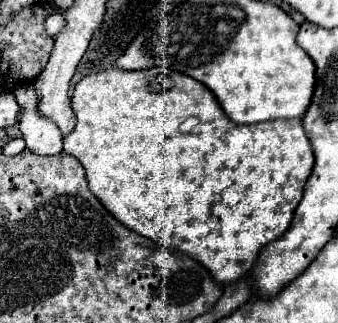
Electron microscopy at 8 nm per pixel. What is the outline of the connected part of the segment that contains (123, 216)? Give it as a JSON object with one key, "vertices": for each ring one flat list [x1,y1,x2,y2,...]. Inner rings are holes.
{"vertices":[[107,69,95,75,89,75,85,79,81,79,75,85,73,91,73,99,71,99,75,117,77,117,77,125,73,129,73,133,69,137,65,137,65,153,77,157,81,161,81,165,85,167,87,173,87,181,89,181,89,191,105,205,105,209,117,219,121,221,125,227,129,227,131,231,143,235,152,241,157,241,157,245,167,245,169,249,179,249,181,253,197,259,199,263,203,263,211,275,221,281,221,283,231,283,237,281,241,277,245,277,263,245,269,245,271,241,275,241,277,237,281,237,293,219,293,211,301,201,303,195,303,187,307,183,307,177,311,175,315,157,313,157,313,147,311,141,307,139,305,131,303,131,303,121,299,117,295,119,275,119,275,121,265,121,265,123,253,123,253,125,237,125,231,123,229,117,225,117,225,111,221,109,221,105,217,103,217,99,213,97,213,93,201,85,199,81,187,77,187,75,179,75,173,73,169,77,159,77,157,71,145,69,145,71,121,71,121,69],[155,83,161,83,163,91,153,91],[191,121,193,123,187,129,181,129,183,123]]}

